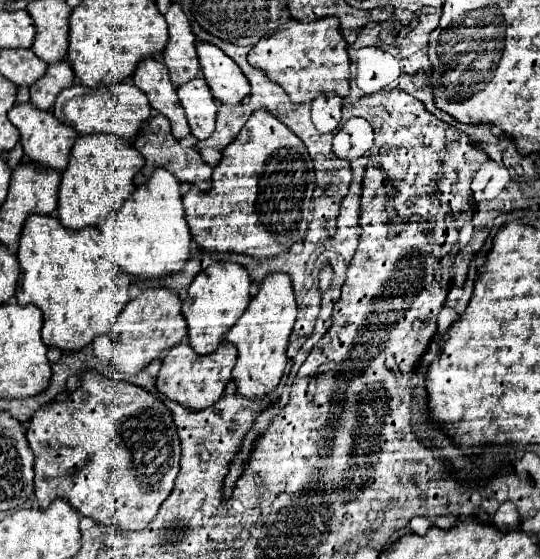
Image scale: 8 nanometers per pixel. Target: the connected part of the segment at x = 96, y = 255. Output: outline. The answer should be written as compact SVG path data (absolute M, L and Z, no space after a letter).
M30 216L24 224L18 262L20 288L16 300L22 306L34 304L42 310L42 340L46 346L78 352L96 336L108 334L118 312L128 304L130 276L108 262L100 250L100 230L68 230L54 216Z

